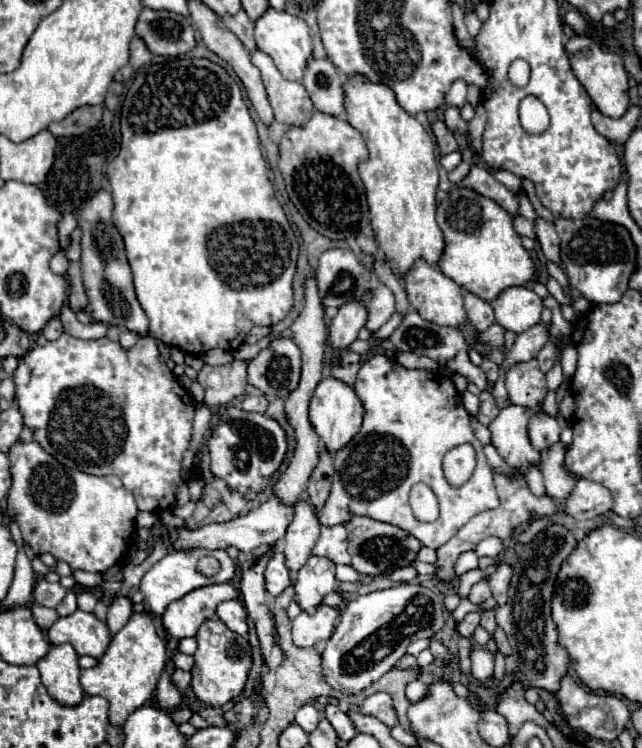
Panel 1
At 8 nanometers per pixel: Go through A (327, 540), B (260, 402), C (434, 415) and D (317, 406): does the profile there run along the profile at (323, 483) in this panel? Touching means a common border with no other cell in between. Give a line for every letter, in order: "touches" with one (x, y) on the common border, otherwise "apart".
A: apart
B: apart
C: touches (330, 484)
D: touches (328, 452)

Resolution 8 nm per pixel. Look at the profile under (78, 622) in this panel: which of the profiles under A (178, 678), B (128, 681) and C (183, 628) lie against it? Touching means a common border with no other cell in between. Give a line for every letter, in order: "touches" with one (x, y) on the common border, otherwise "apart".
A: apart
B: touches (107, 646)
C: apart

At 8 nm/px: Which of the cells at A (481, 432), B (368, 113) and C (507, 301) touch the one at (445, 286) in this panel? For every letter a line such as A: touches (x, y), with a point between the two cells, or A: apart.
A: apart
B: touches (417, 261)
C: apart

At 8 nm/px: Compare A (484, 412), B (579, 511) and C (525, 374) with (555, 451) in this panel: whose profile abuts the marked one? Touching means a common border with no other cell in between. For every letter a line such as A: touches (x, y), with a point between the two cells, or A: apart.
A: apart
B: touches (570, 490)
C: apart

